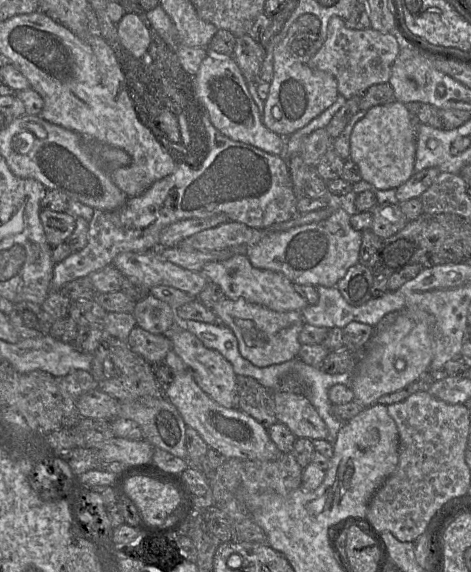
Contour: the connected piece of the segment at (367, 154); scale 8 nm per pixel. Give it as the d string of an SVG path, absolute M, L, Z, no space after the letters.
M395 100L371 107L354 126L350 137L350 159L358 165L362 179L373 185L374 191L397 189L415 173L418 124L417 118L411 114L407 105Z

